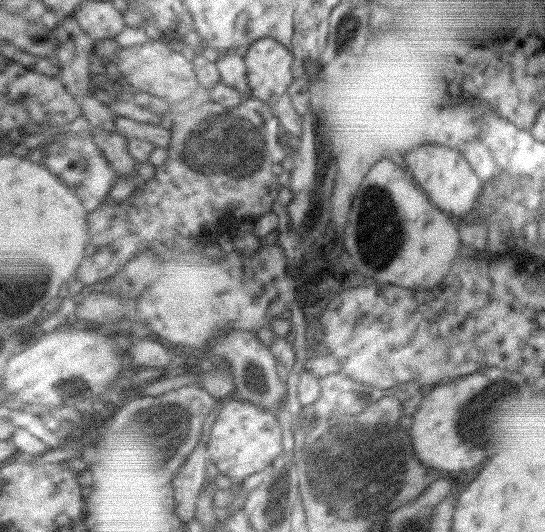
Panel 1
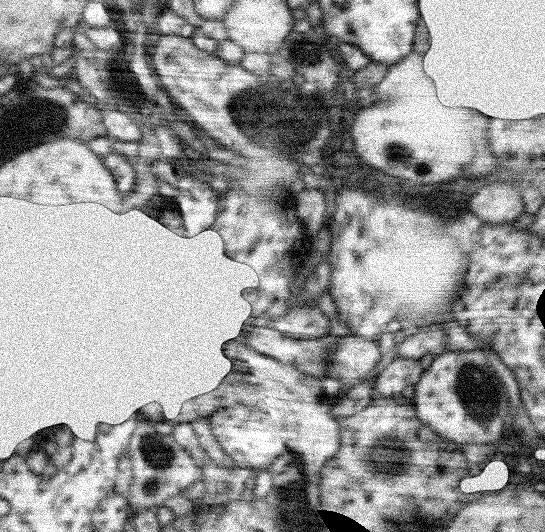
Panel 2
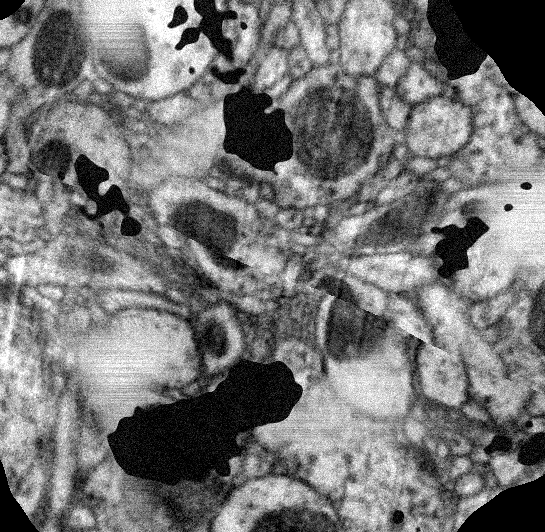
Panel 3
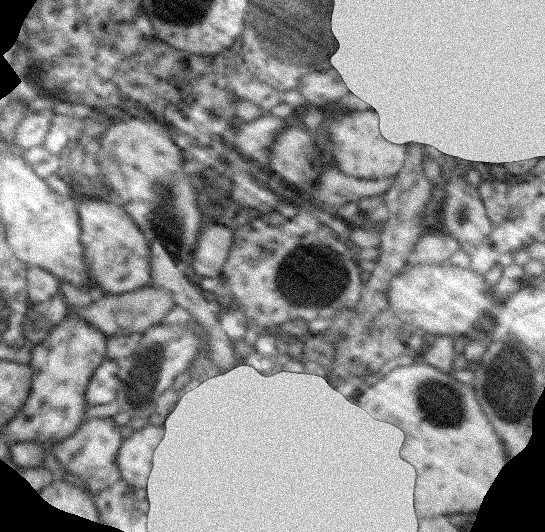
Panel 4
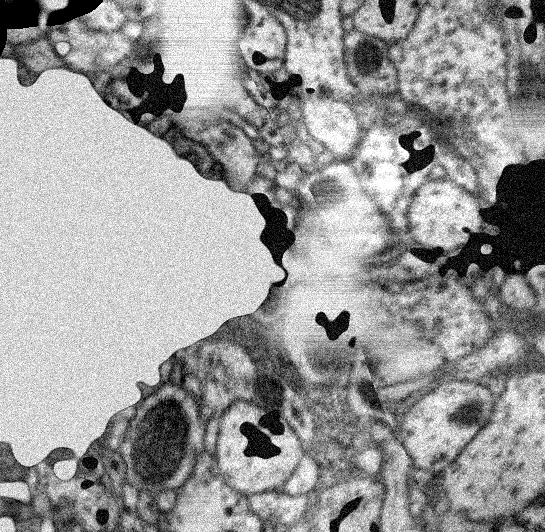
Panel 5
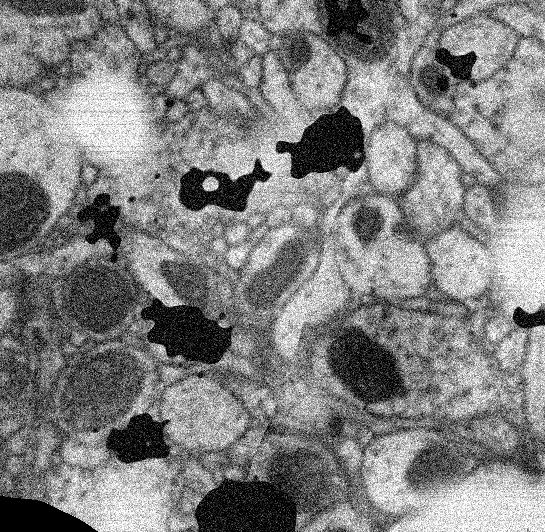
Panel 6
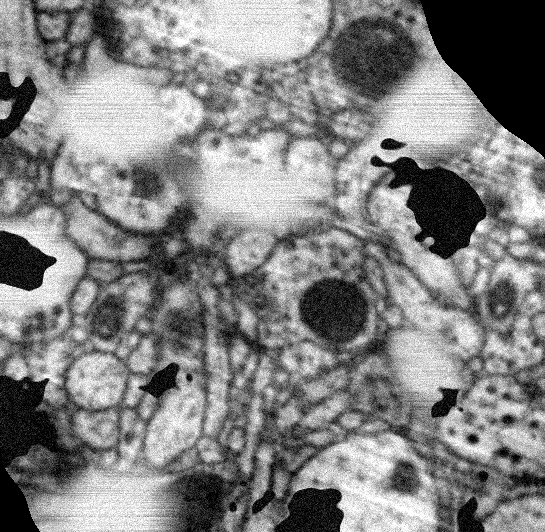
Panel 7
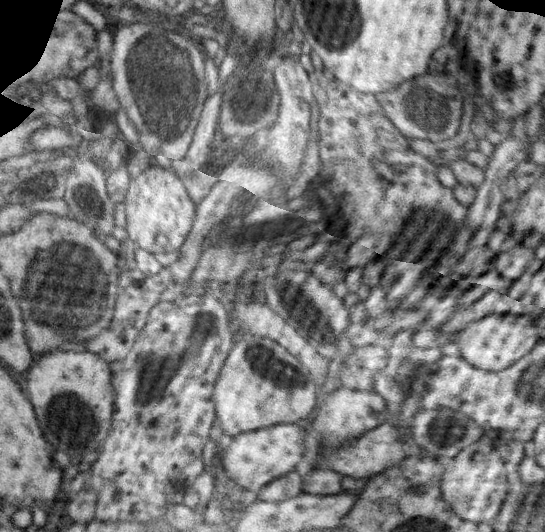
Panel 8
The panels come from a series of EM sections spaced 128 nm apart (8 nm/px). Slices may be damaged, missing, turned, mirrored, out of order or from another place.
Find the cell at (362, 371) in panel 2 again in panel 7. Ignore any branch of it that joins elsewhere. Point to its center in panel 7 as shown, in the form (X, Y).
(310, 168)

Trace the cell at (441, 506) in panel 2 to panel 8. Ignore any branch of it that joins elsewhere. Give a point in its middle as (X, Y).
(66, 279)

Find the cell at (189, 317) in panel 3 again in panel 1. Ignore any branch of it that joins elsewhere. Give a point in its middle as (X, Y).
(188, 485)

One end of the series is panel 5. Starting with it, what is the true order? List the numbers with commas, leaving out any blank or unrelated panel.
5, 6, 8, 1, 3, 4, 7, 2

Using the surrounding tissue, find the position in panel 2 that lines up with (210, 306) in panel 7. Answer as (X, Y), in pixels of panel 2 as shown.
(277, 150)

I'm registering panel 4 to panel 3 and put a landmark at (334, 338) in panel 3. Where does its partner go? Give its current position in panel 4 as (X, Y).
(186, 188)

